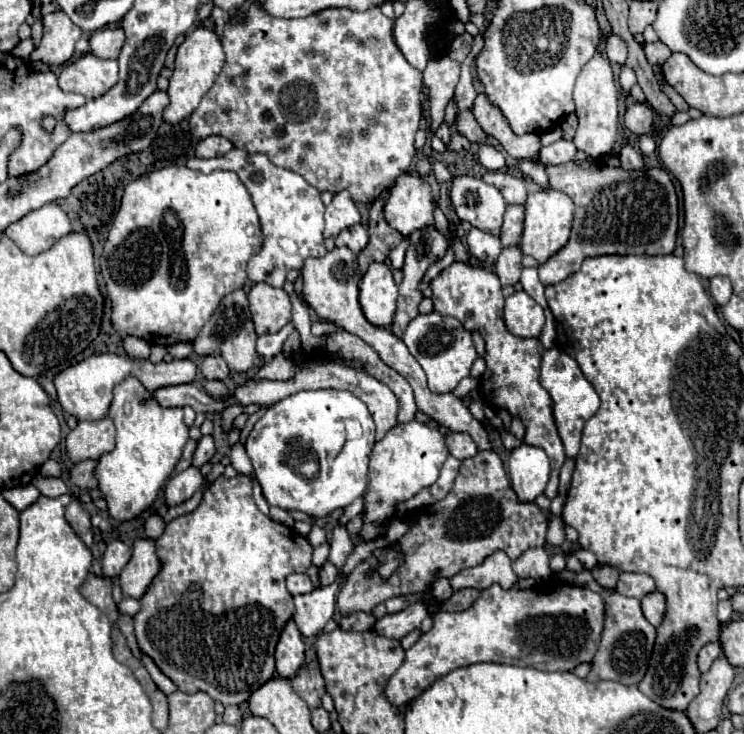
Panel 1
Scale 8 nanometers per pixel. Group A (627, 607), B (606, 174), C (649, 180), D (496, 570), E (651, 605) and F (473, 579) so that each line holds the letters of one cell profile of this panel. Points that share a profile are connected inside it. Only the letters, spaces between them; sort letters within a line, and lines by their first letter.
A
B C
D F
E

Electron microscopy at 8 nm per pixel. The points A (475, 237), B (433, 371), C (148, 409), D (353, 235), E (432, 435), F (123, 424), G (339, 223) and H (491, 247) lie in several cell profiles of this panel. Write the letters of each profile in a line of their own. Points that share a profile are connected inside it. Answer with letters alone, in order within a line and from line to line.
A H
B
C F
D
E
G

